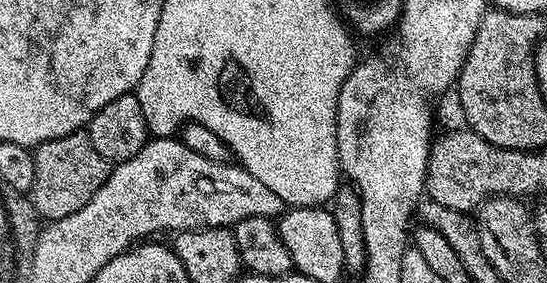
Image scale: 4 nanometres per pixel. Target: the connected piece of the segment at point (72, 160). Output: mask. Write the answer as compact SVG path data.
M89 132L69 133L60 139L52 139L37 146L33 150L36 163L36 179L29 191L36 211L47 222L64 219L64 215L72 215L100 191L102 184L110 176L111 166L92 147Z

